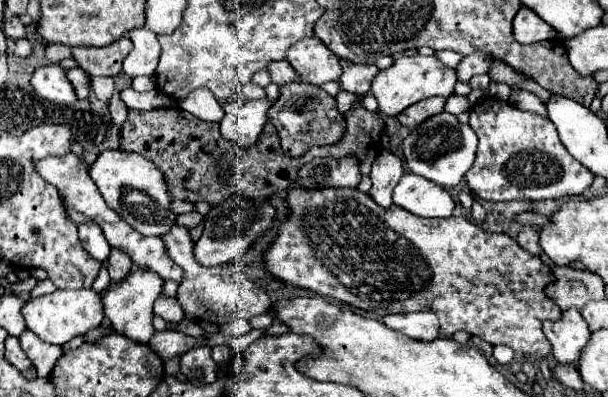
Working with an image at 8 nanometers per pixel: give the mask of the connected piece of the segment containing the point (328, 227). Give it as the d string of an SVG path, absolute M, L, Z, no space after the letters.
M325 187L325 189L289 189L289 195L287 195L287 205L289 205L289 215L287 219L279 225L279 231L277 231L277 237L275 241L267 247L267 251L263 253L263 265L265 265L265 271L285 283L285 285L295 285L295 287L301 287L301 289L307 289L307 291L313 291L313 293L319 293L319 295L325 295L325 297L331 297L331 299L337 299L337 301L345 301L347 305L351 307L357 307L357 309L363 309L363 311L369 311L369 313L375 313L379 317L385 317L385 315L391 315L391 313L411 313L411 311L419 311L419 309L425 309L425 307L433 307L439 315L439 321L441 321L441 335L443 337L451 337L455 331L467 331L469 335L477 335L481 337L483 341L491 343L491 345L507 345L511 347L513 351L517 353L523 353L523 355L533 355L533 357L547 357L551 353L551 347L549 347L549 341L545 339L543 335L543 329L541 329L541 321L545 319L559 319L561 315L561 309L557 307L557 303L553 303L553 299L549 299L543 291L545 291L545 285L549 283L551 275L549 275L549 267L535 255L523 251L515 239L511 239L507 233L489 233L477 225L473 225L471 221L467 221L465 217L449 217L449 219L421 219L417 215L409 215L409 211L401 211L401 207L397 205L391 205L391 207L381 207L377 205L367 193L361 193L359 189L347 189L347 187L341 187L341 189L335 189L335 187Z

